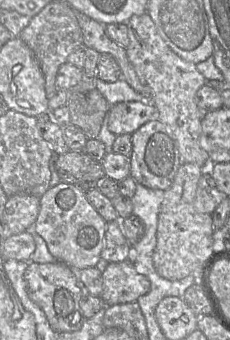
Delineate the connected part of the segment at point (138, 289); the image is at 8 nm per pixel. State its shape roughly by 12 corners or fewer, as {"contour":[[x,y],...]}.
{"contour":[[132,259],[104,263],[104,306],[137,302],[151,287]]}

